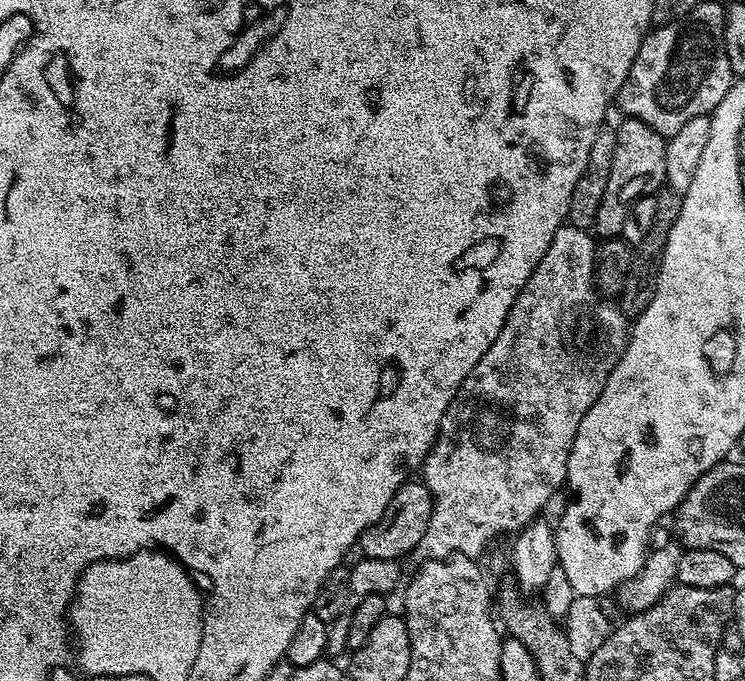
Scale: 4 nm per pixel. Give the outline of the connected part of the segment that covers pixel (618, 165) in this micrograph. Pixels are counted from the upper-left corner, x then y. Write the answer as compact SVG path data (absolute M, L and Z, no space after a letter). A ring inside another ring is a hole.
M624 118L621 121L615 125L616 145L610 162L610 182L606 182L594 225L595 235L600 238L619 237L630 206L638 198L661 191L666 184L666 138L641 120Z

